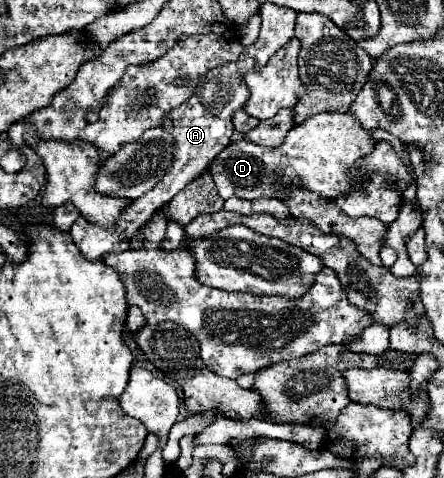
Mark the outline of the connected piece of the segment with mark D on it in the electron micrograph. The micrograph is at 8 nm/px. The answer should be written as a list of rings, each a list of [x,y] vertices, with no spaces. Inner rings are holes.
[[[319,113],[293,127],[281,147],[261,147],[247,139],[231,141],[209,165],[217,193],[223,199],[237,195],[247,201],[259,197],[281,197],[283,185],[305,187],[323,197],[339,197],[361,189],[371,173],[363,171],[357,161],[375,149],[377,139],[365,131],[351,113]]]

